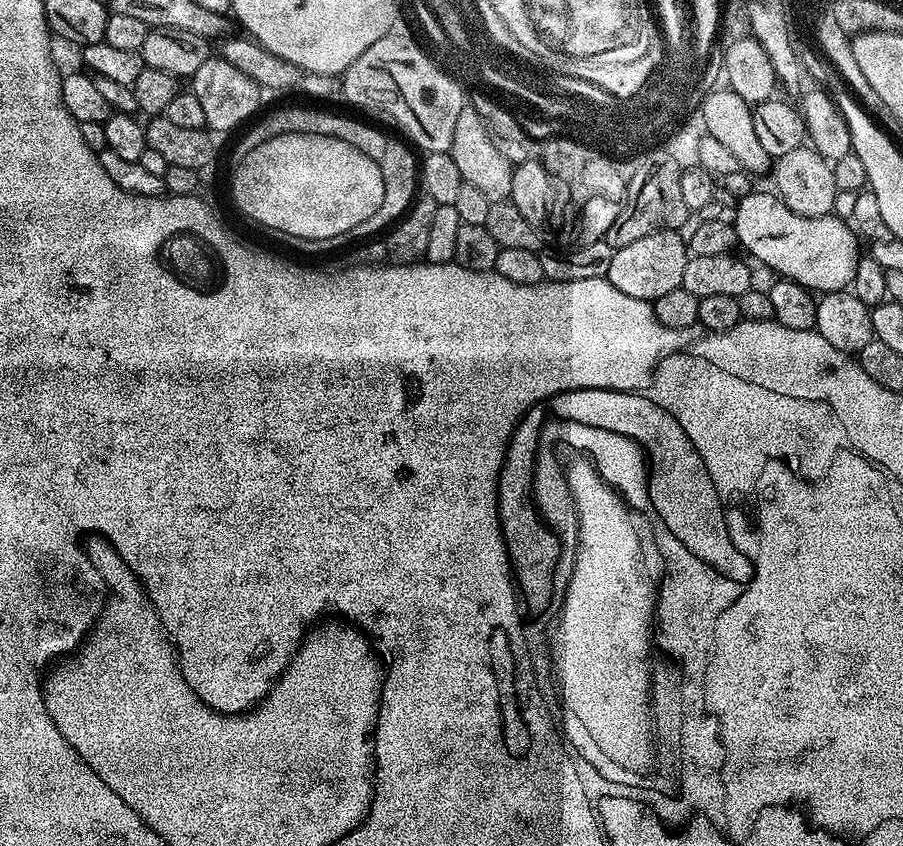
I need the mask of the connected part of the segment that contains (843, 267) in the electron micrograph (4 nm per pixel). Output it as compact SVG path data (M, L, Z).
M754 190L749 196L739 197L737 204L740 205L734 217L739 247L744 247L753 261L761 260L766 267L773 268L777 277L798 282L812 289L813 293L847 289L855 278L862 255L857 233L847 223L844 225L836 214L794 214L779 196L768 192Z

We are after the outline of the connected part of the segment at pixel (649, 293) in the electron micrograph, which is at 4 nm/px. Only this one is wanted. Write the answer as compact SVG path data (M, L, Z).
M679 231L646 234L646 238L638 238L638 242L630 242L630 246L613 251L606 279L622 290L622 294L651 302L680 287L682 270L686 270L688 257L688 245L680 237Z

